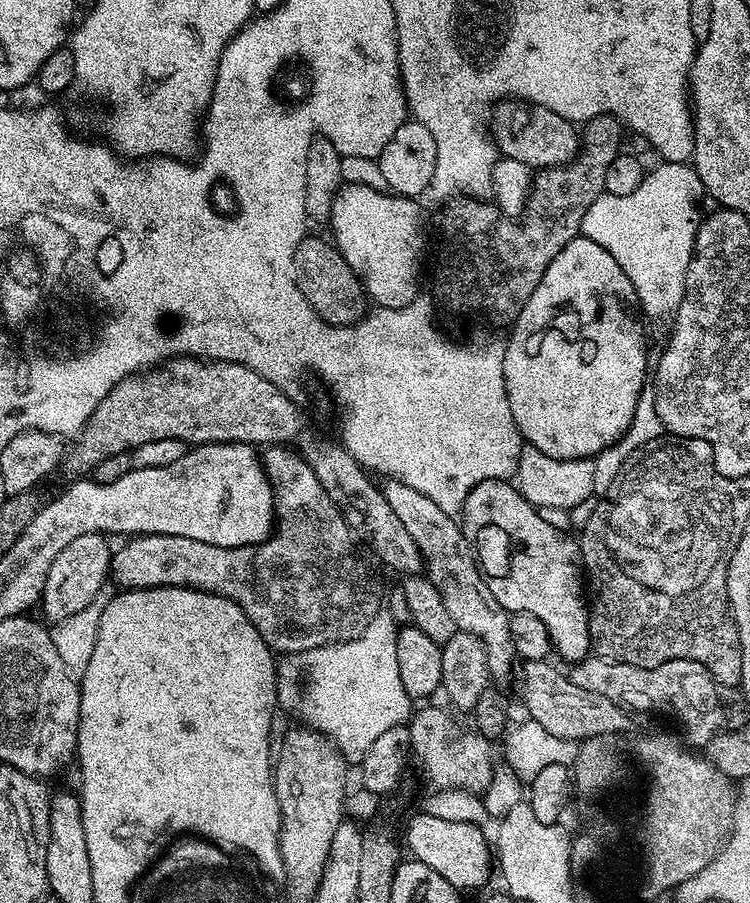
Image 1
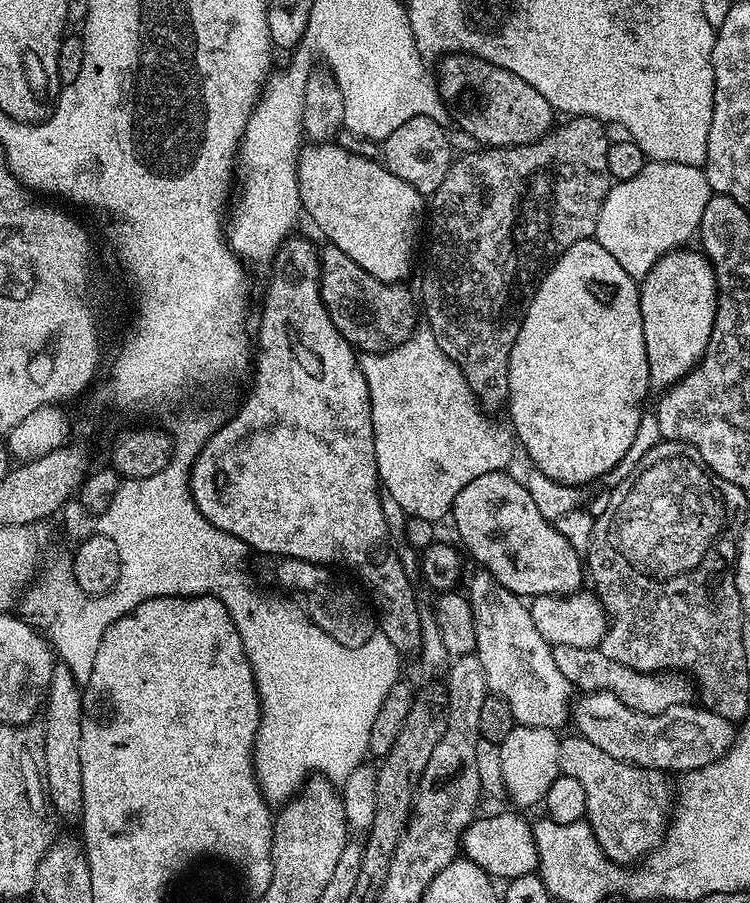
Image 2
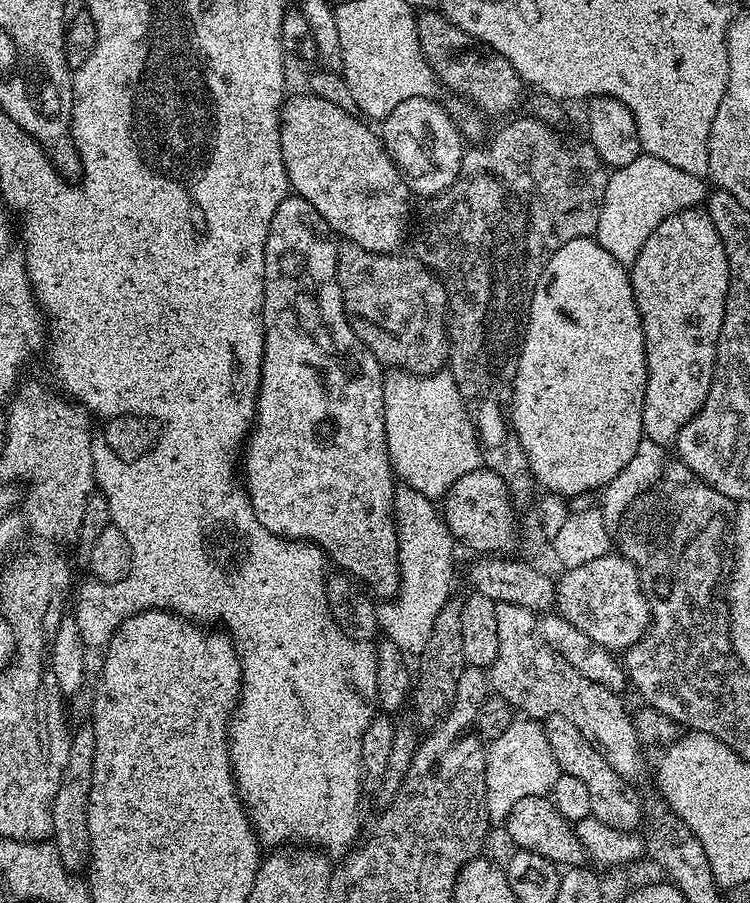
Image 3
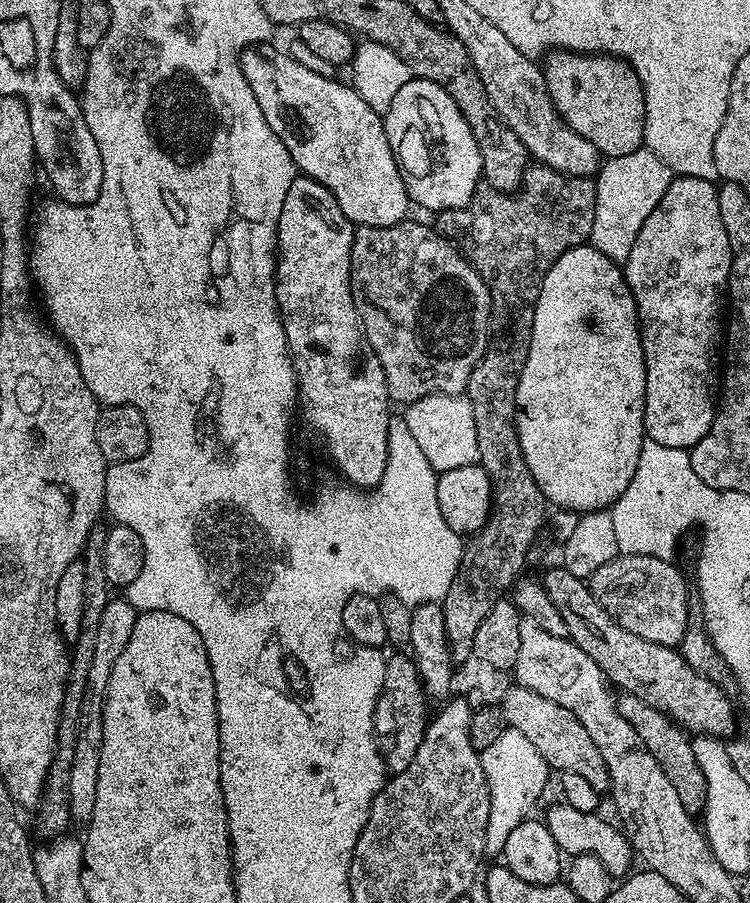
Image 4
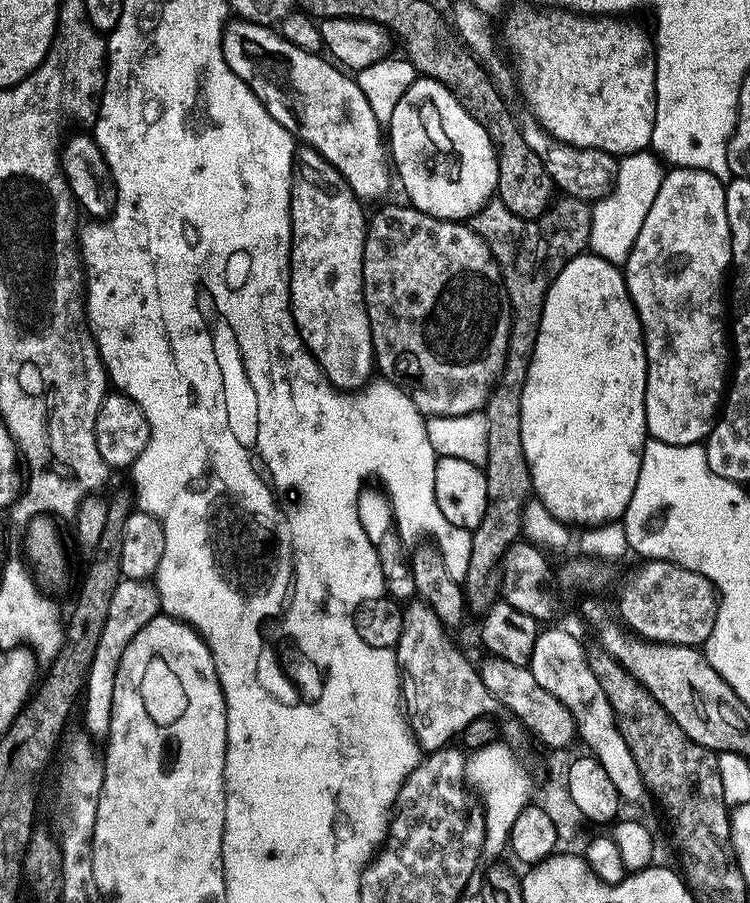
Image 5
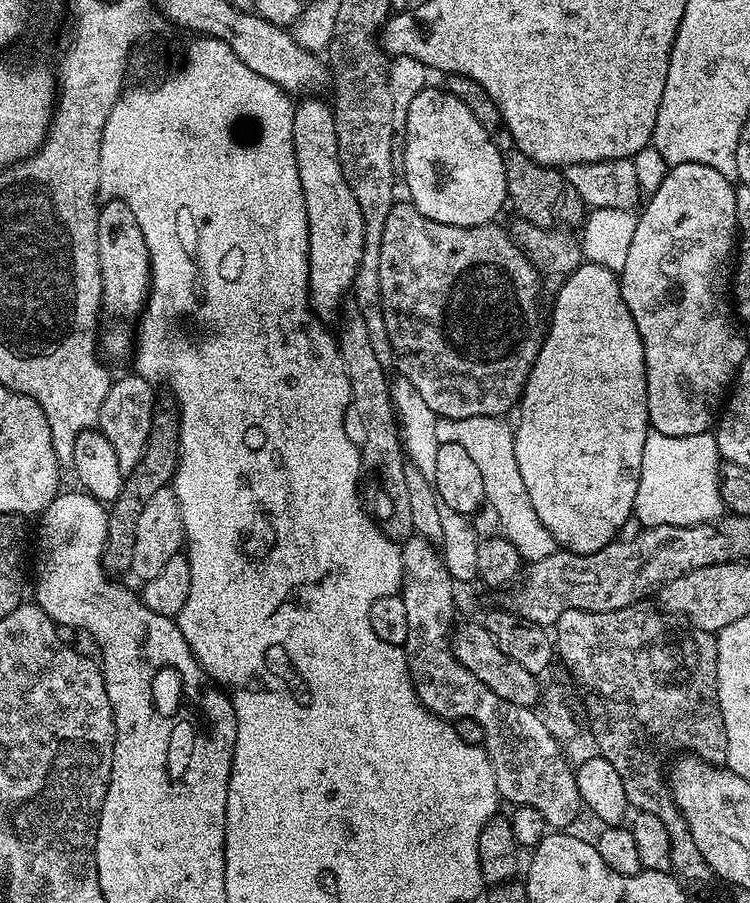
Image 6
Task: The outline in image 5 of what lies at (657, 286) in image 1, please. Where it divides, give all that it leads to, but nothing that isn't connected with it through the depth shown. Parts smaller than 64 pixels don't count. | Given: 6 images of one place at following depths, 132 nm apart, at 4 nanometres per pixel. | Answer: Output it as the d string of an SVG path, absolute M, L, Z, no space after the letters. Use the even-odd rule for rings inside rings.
M648 150L619 157L618 174L610 194L591 205L592 221L588 239L591 255L601 256L606 262L617 266L628 261L630 250L638 238L638 230L642 230L642 222L646 222L646 214L650 214L650 205L658 195L658 186L662 186L665 171L665 165Z

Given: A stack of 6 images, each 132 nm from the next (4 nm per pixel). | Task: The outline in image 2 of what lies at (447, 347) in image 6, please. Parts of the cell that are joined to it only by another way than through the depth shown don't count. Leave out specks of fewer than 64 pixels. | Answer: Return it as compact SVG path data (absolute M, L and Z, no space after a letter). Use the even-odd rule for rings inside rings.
M325 243L323 247L318 252L320 258L320 298L330 314L330 322L334 322L334 326L344 335L349 344L361 353L367 354L370 352L389 352L390 349L397 348L399 344L410 339L418 327L418 321L416 321L416 316L418 320L418 304L413 293L411 296L404 289L403 283L387 284L370 274L366 274L366 270L362 270L362 266L358 266L353 260L346 258L346 254L342 254L342 250L338 250L332 244Z

